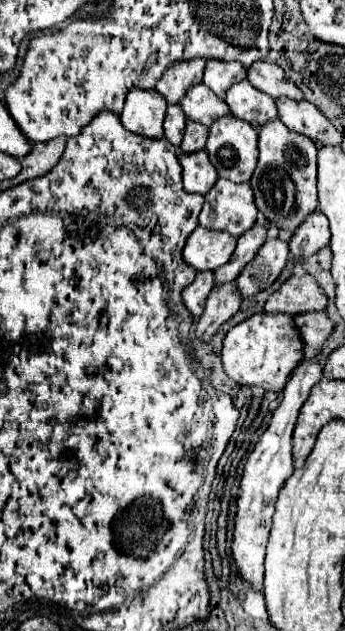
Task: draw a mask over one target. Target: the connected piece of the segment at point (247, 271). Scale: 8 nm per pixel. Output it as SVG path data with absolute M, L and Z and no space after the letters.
M279 238L267 240L259 248L255 258L237 276L237 280L235 280L237 292L243 298L247 298L247 296L253 296L253 294L269 288L277 280L281 270L285 268L287 254L289 254L287 242L283 242Z

